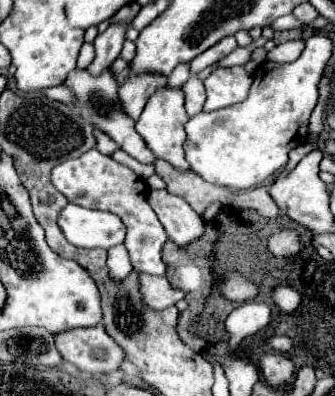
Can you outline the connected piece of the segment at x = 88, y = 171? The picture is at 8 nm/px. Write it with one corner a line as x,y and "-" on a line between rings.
96,148
88,150
76,160
68,160
58,164
52,170
52,182
54,186
68,198
68,202
84,206
84,208
94,208
94,210
106,210
112,214
118,214
122,222
128,228
124,246
130,252
132,266
138,272
144,274
156,274
162,276
166,272
166,264
160,258
162,246
168,240
156,212
150,208
146,200
146,190
140,190
140,178
126,166
118,164
110,156
100,154

